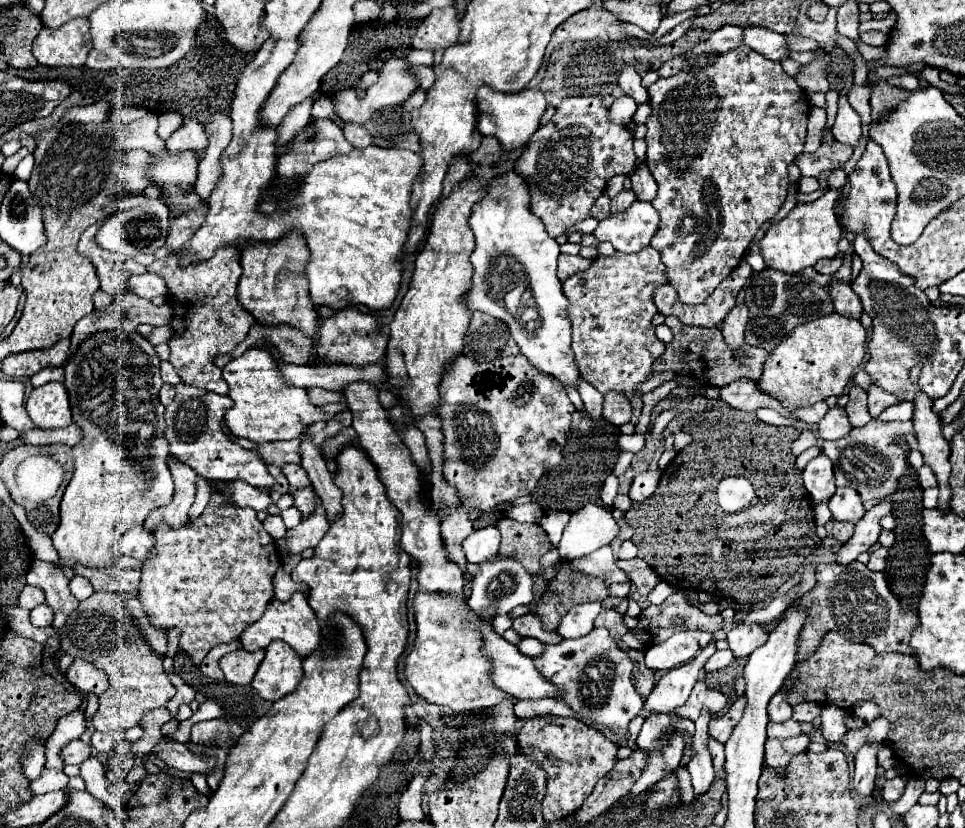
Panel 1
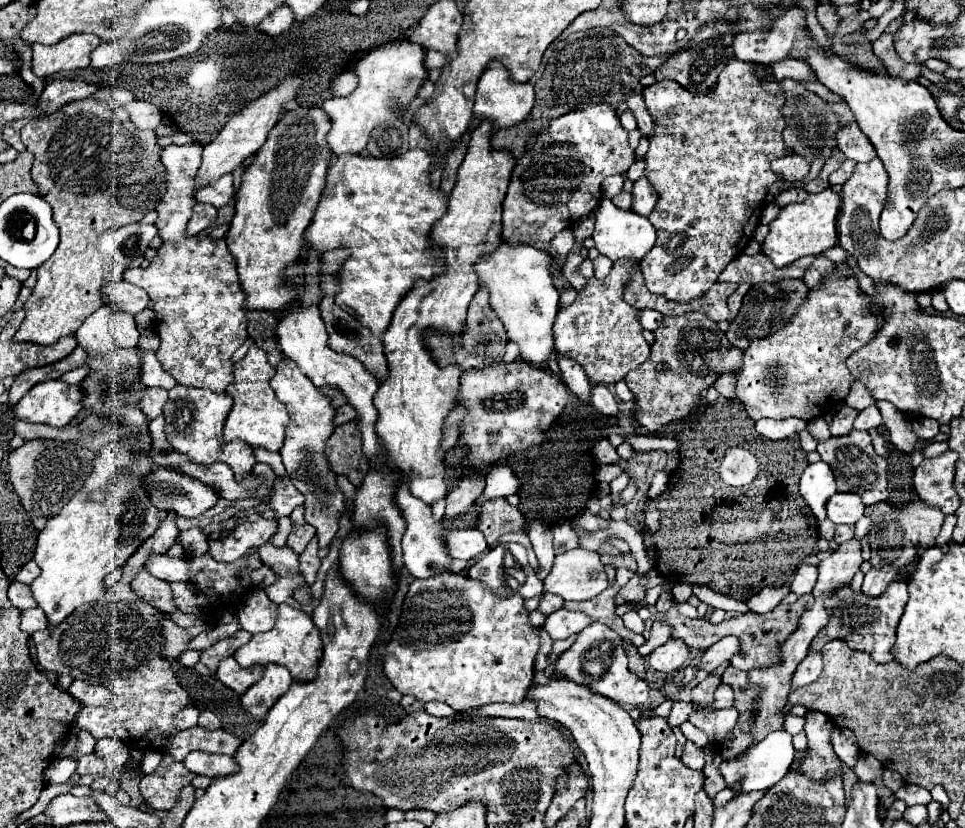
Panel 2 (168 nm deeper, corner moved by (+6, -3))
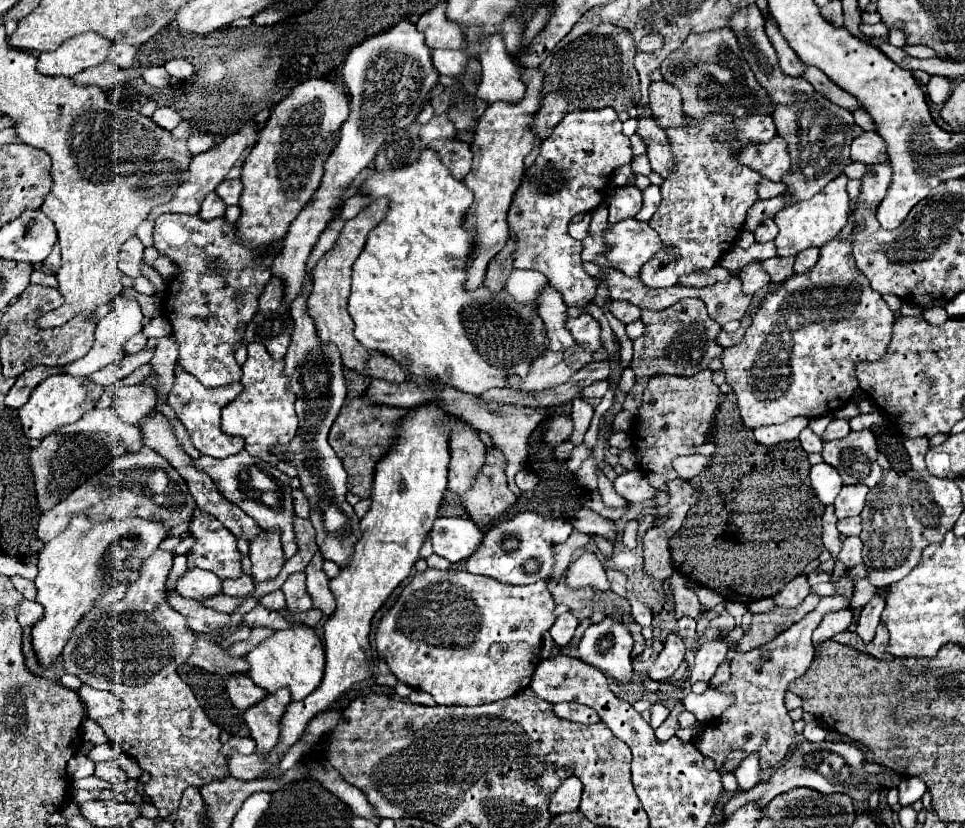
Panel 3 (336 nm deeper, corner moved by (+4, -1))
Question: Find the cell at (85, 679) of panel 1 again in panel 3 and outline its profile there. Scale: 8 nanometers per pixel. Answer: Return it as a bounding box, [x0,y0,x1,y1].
[78,686,120,720]

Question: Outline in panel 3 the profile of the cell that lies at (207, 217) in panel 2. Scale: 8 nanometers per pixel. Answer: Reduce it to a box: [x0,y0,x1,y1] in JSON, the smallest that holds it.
[200,192,226,220]

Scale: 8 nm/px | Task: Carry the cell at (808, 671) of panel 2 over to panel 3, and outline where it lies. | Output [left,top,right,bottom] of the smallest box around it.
[812,608,852,646]

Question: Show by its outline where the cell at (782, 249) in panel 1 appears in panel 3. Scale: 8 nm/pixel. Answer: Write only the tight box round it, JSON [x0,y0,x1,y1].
[774,174,850,256]

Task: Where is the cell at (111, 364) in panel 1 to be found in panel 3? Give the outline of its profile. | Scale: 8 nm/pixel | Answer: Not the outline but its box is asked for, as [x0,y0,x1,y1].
[32,514,166,668]

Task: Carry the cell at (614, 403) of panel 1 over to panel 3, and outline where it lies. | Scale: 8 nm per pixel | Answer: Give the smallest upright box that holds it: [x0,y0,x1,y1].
[578,380,608,398]

